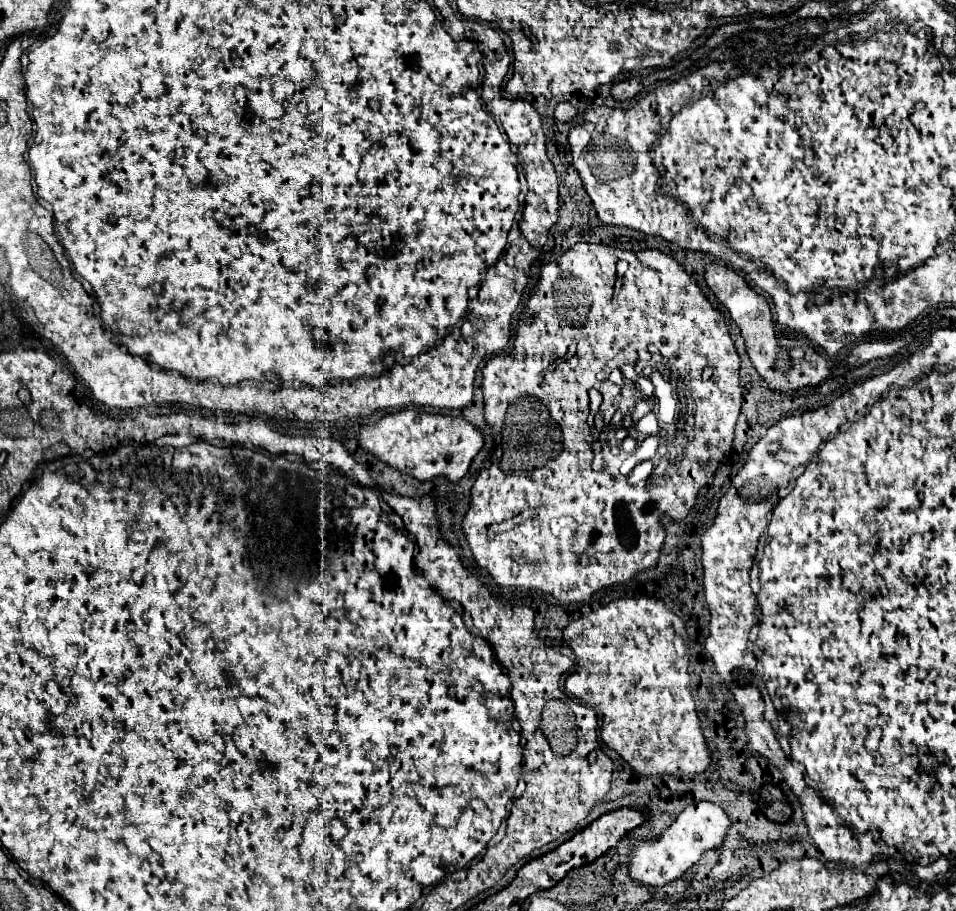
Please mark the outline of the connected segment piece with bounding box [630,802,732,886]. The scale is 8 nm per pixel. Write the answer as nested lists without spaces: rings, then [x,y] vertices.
[[[696,802],[690,804],[670,828],[662,832],[658,840],[636,842],[636,848],[630,854],[630,876],[646,886],[664,886],[676,878],[680,878],[686,870],[690,870],[704,852],[716,850],[722,846],[728,830],[730,830],[728,814],[712,802]]]

